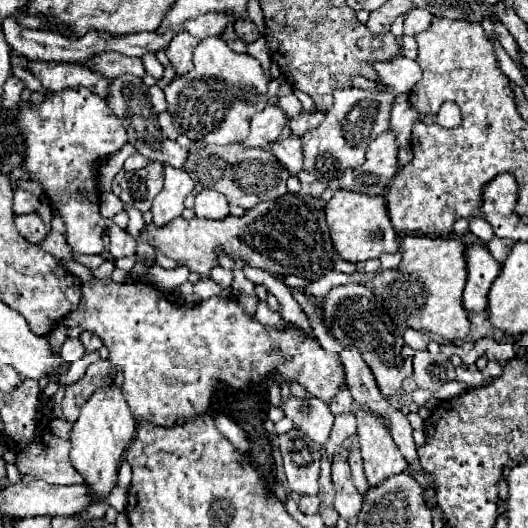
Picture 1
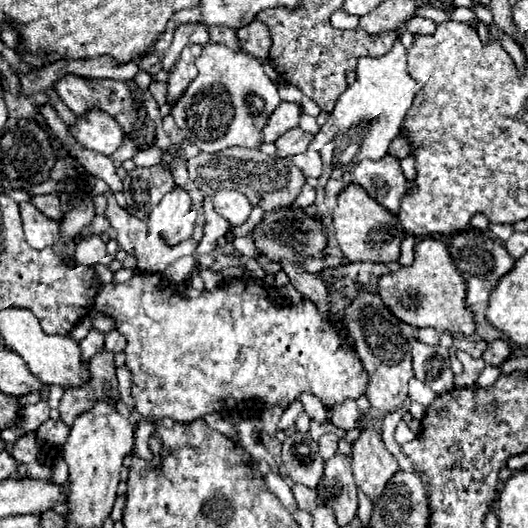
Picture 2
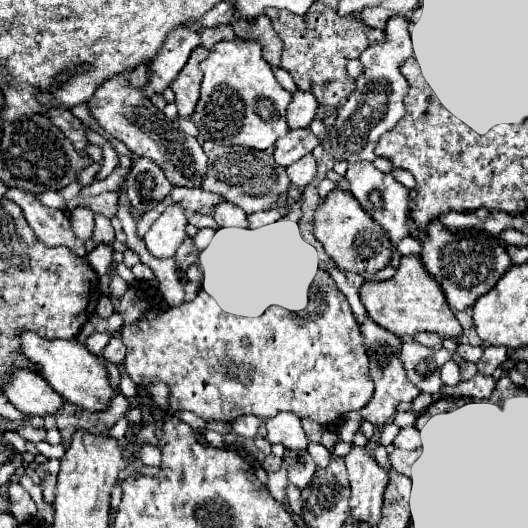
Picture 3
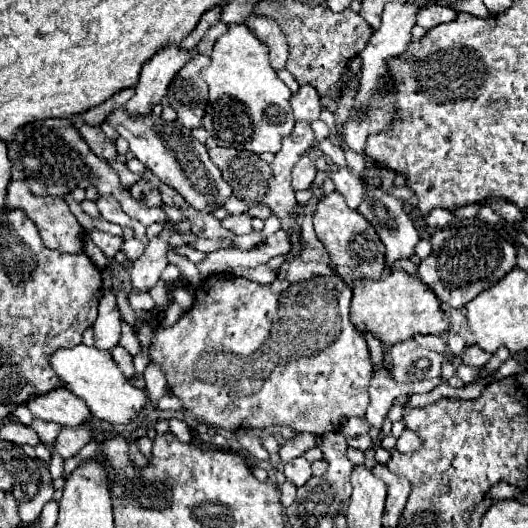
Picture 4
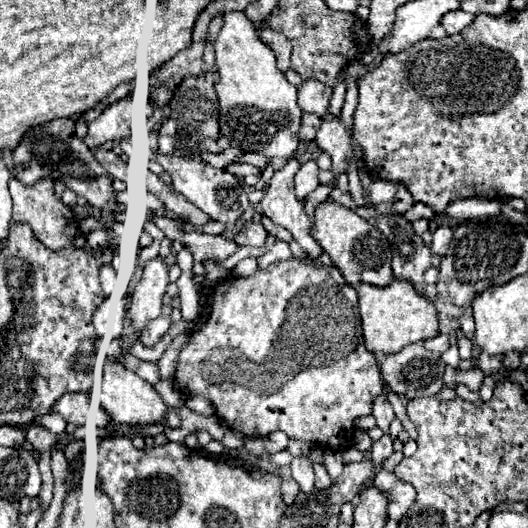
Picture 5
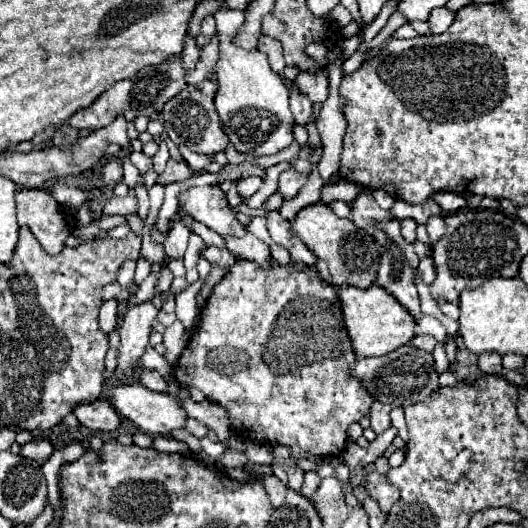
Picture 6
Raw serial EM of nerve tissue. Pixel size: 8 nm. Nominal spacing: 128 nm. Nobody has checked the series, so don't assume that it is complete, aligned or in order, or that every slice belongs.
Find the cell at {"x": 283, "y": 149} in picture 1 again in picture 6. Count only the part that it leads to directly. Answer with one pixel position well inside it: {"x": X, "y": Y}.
{"x": 291, "y": 181}

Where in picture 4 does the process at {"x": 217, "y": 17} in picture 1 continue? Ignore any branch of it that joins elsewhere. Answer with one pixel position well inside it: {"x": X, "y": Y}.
{"x": 156, "y": 75}

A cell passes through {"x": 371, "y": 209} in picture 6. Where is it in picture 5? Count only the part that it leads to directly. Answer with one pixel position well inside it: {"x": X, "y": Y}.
{"x": 382, "y": 191}

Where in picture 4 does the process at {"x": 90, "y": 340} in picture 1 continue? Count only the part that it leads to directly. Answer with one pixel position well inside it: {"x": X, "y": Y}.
{"x": 125, "y": 361}

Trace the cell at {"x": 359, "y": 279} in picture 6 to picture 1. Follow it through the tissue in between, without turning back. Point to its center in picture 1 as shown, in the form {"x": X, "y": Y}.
{"x": 361, "y": 229}

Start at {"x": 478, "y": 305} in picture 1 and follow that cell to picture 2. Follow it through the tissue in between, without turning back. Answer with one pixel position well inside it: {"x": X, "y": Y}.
{"x": 481, "y": 258}

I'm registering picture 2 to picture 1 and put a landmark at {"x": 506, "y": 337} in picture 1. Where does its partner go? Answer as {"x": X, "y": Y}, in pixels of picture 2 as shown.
{"x": 519, "y": 334}

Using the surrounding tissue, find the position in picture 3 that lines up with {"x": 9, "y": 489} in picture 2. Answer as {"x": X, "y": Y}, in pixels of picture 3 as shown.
{"x": 3, "y": 492}

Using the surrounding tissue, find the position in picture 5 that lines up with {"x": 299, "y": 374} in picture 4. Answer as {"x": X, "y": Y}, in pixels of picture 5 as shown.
{"x": 308, "y": 375}

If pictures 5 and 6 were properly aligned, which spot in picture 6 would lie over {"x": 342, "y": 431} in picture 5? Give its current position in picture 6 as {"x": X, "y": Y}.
{"x": 334, "y": 430}

